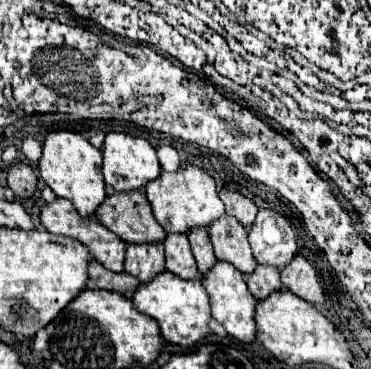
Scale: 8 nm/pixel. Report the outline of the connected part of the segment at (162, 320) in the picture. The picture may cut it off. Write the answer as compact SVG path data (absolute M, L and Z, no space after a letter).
M163 272L153 282L141 284L133 294L133 304L141 314L147 314L159 322L161 334L167 342L177 344L181 348L191 348L211 336L209 320L211 320L211 306L209 294L203 288L201 278L195 280L181 280L175 274Z

